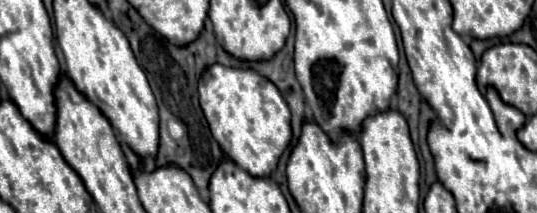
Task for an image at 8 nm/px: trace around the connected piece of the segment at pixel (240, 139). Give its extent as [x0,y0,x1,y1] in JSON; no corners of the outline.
[199,64,293,178]

